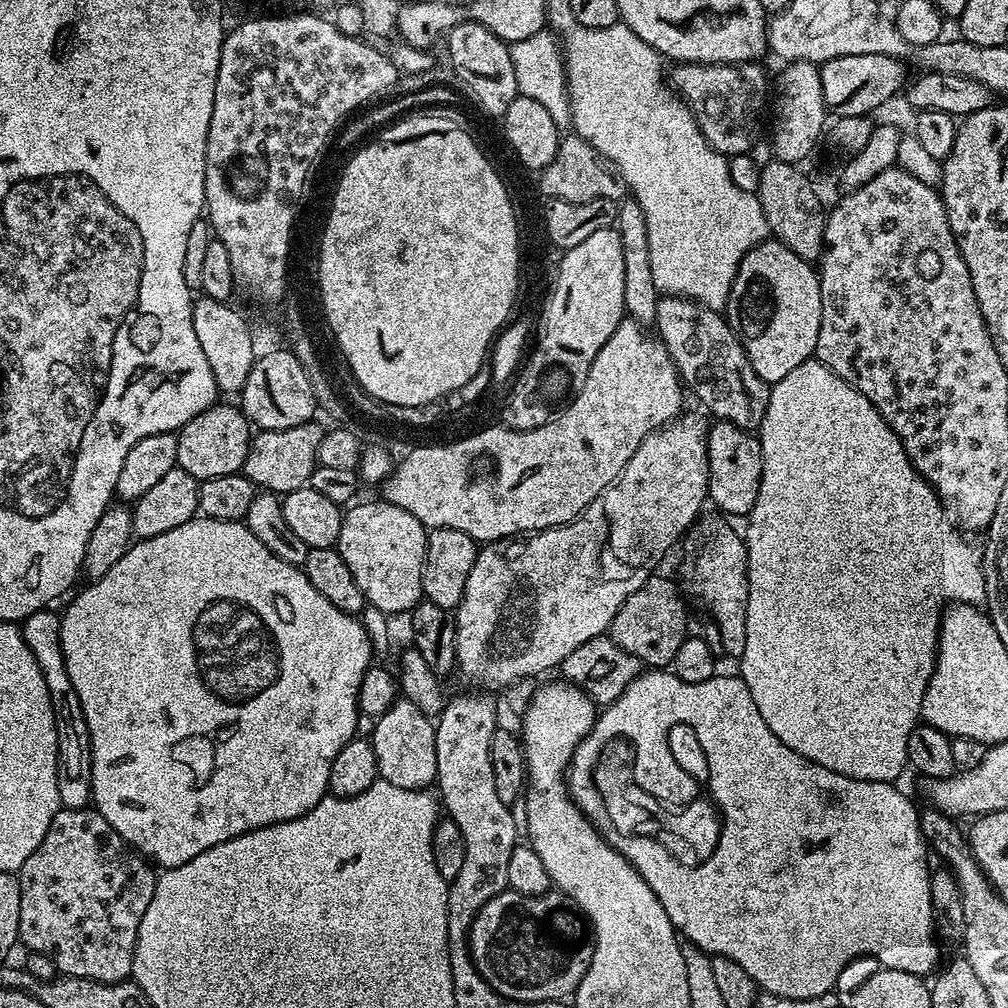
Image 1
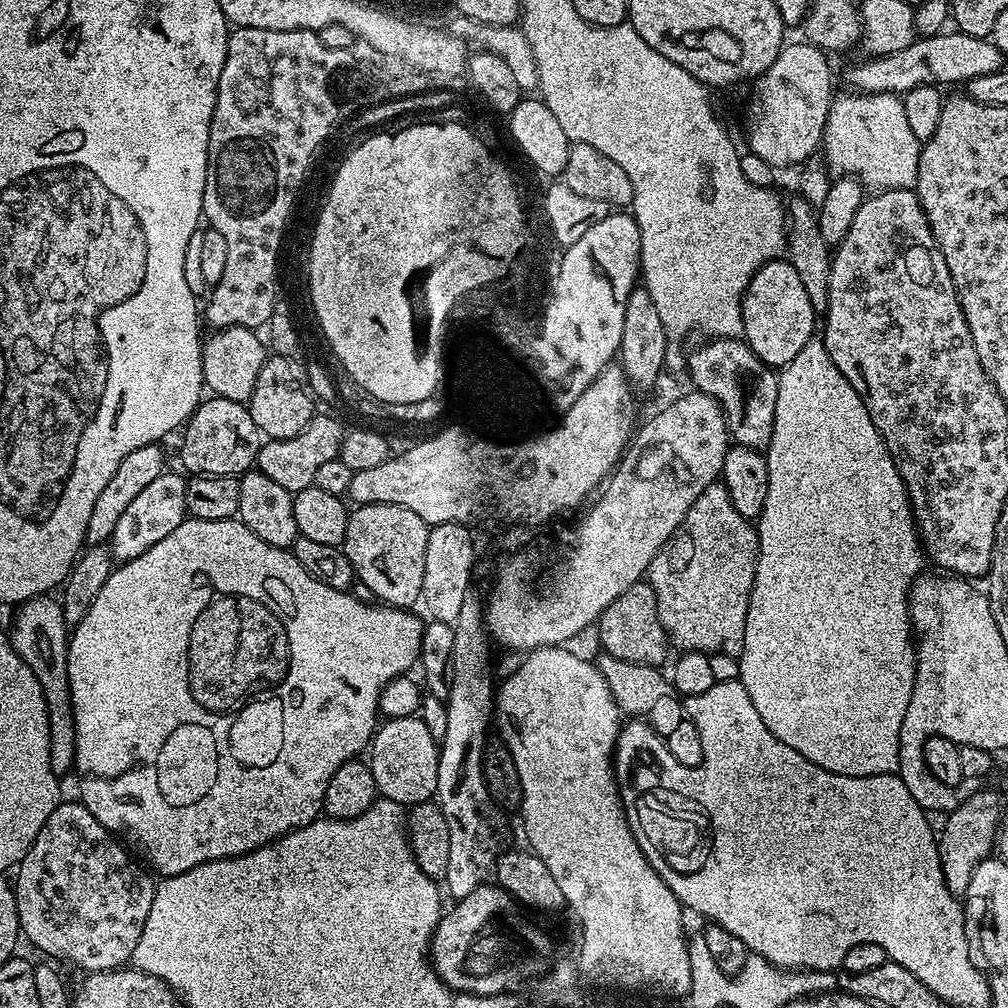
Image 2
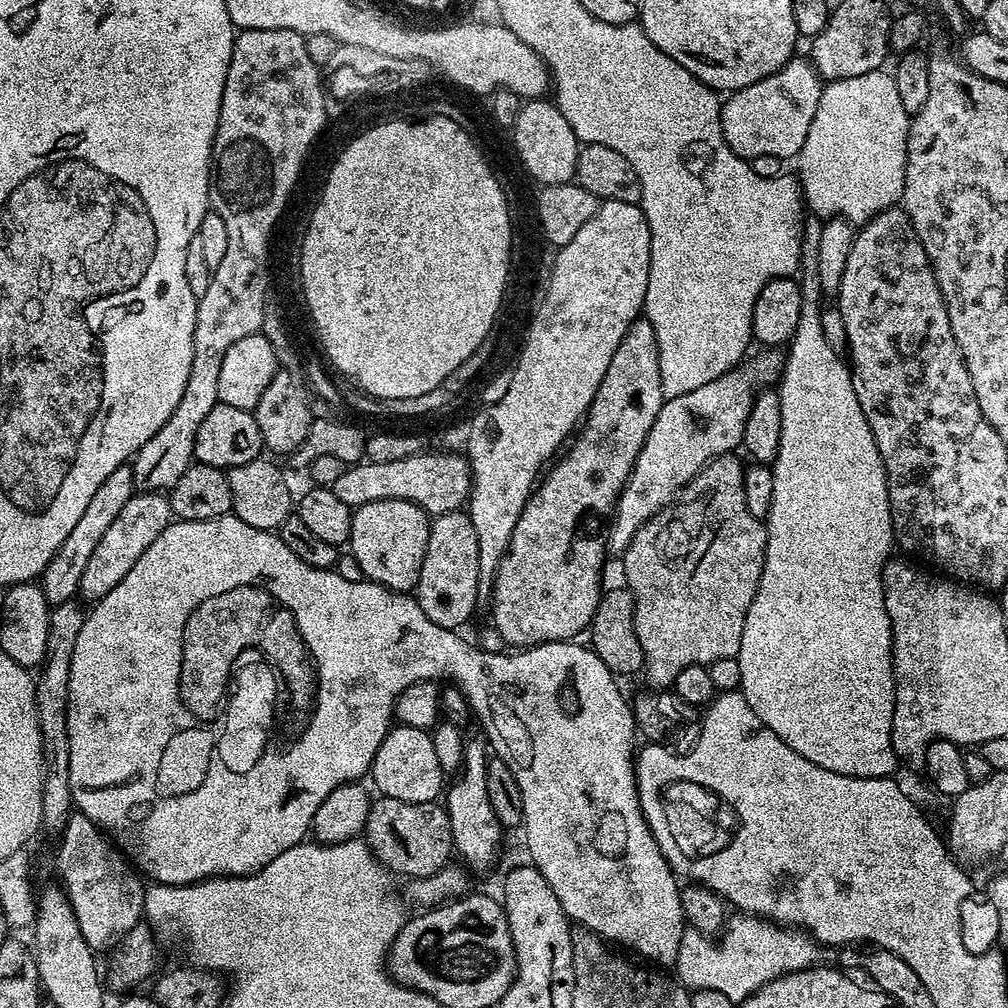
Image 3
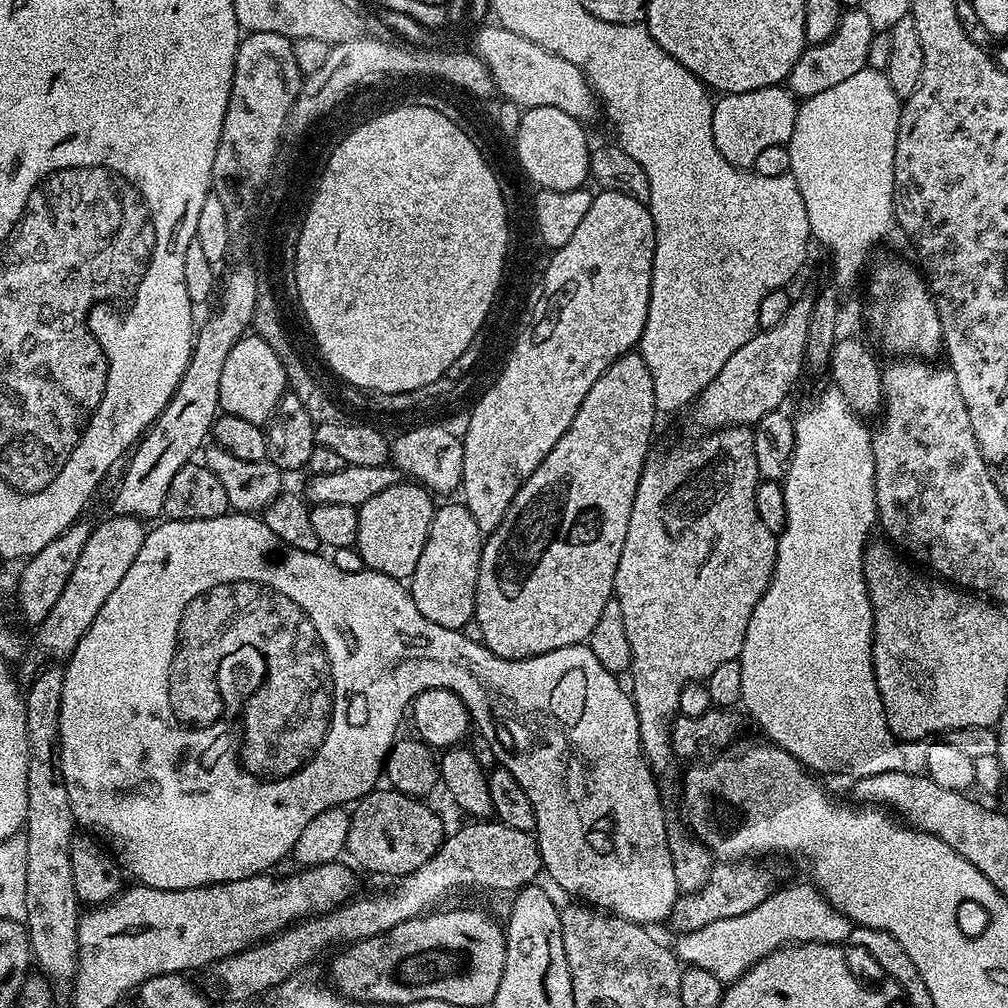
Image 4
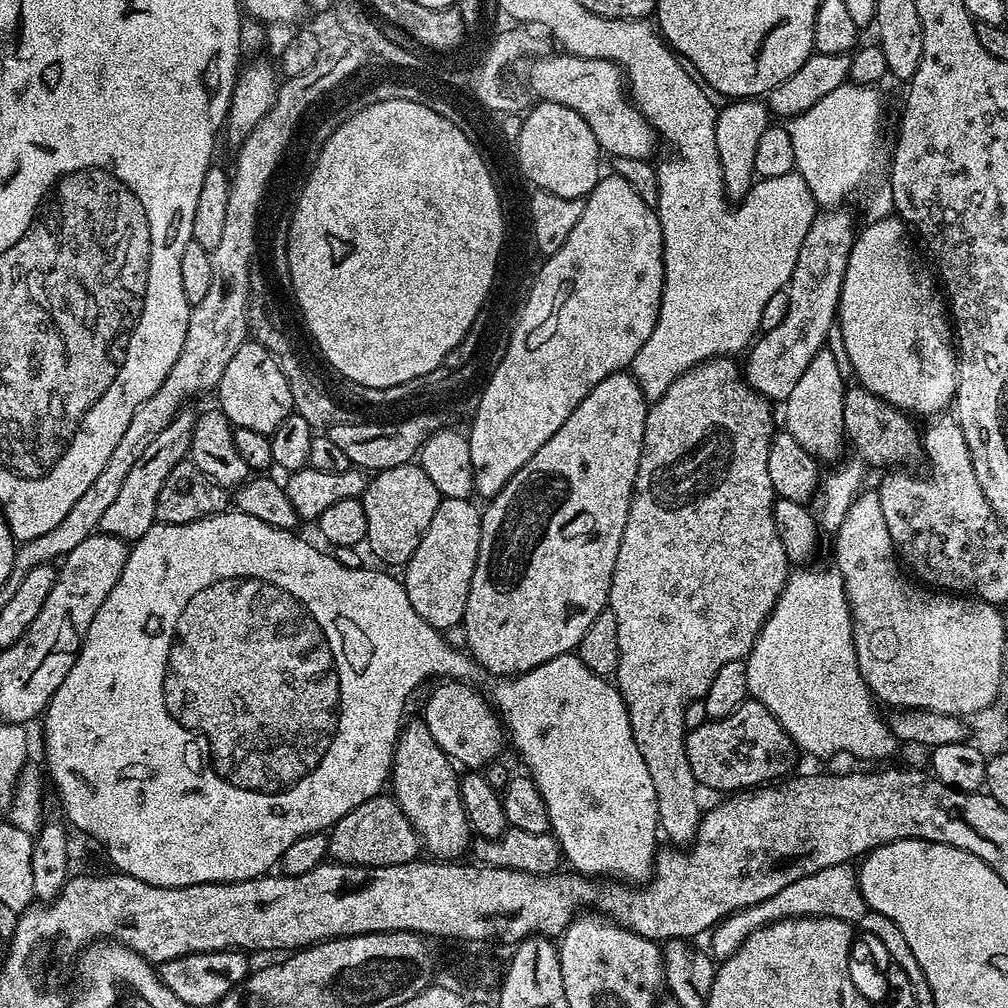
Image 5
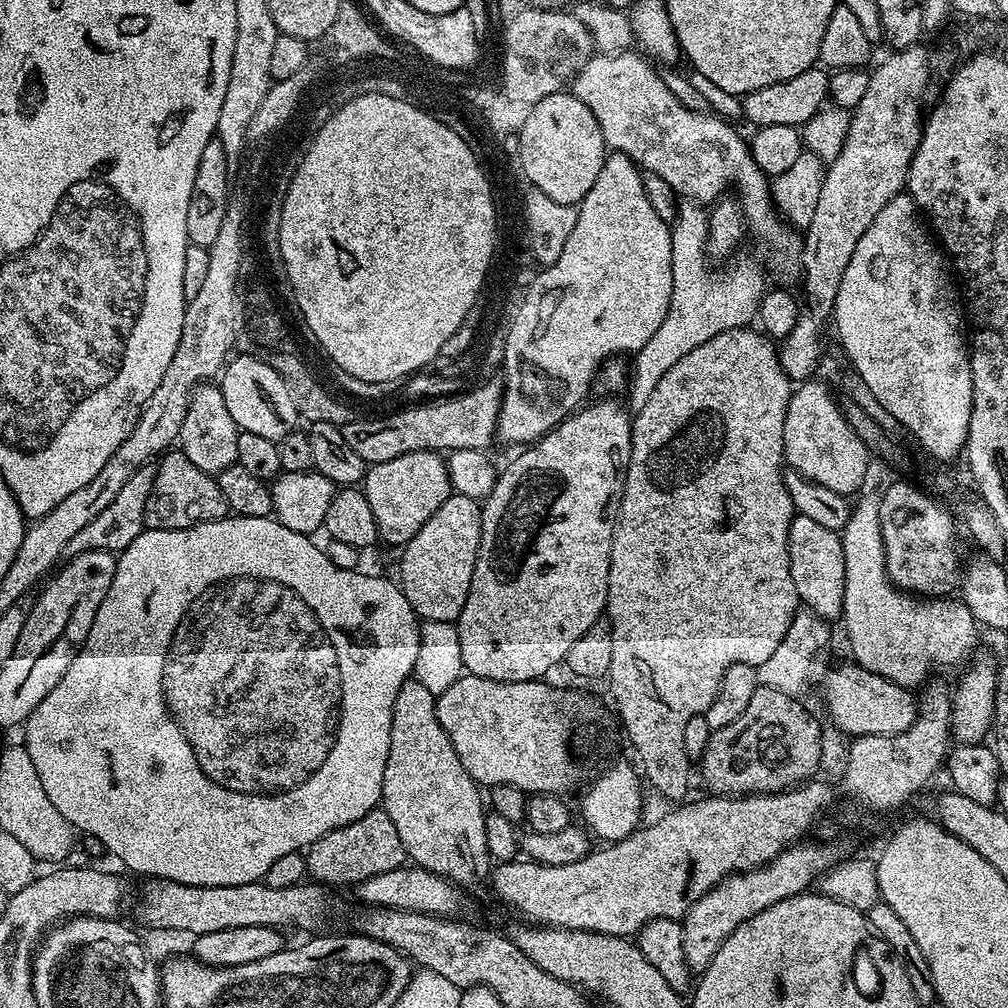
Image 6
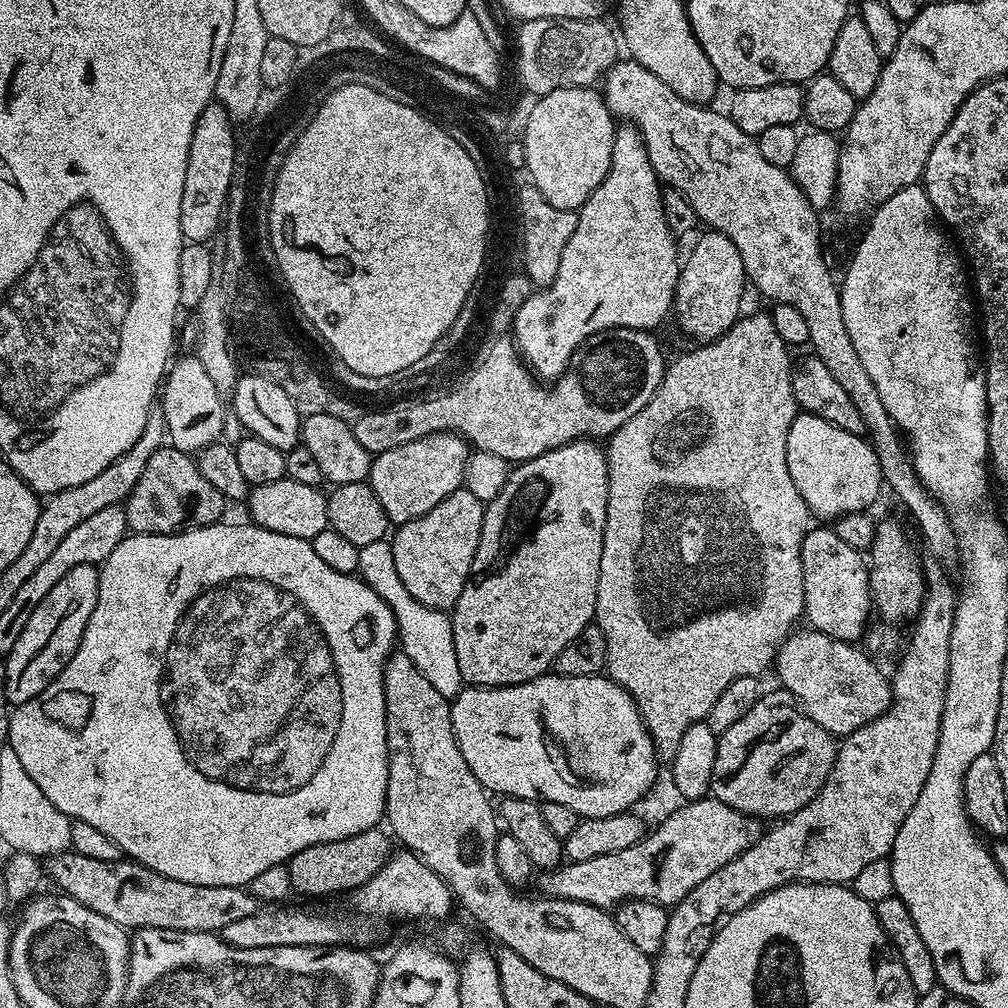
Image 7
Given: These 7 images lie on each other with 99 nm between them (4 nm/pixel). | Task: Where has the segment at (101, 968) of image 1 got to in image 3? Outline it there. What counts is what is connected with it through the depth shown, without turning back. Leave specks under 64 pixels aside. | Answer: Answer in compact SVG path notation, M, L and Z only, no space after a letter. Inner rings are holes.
M79 814L69 816L64 827L59 829L58 836L60 845L56 848L56 872L74 910L74 918L78 918L82 938L86 938L94 950L107 949L113 942L119 941L129 928L141 923L145 881L128 857L97 824L90 822L90 818Z

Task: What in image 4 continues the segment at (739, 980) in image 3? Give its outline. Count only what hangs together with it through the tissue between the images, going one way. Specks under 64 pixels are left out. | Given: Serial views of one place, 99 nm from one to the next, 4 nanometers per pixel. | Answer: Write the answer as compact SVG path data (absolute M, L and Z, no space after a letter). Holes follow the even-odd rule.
M815 883L792 884L789 888L777 887L766 902L758 902L754 910L746 910L746 914L738 914L738 918L718 918L718 922L710 922L710 926L702 926L700 930L690 930L679 933L675 938L674 951L681 965L701 968L722 982L737 980L746 970L750 970L762 958L766 958L774 950L789 944L839 944L843 945L852 933L853 923L847 916L843 916L828 900Z

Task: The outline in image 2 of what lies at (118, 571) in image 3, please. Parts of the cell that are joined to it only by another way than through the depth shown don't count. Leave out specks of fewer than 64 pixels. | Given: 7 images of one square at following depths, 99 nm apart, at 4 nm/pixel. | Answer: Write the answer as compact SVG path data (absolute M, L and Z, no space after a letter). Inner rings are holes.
M166 470L161 476L154 478L154 482L150 482L150 486L143 488L134 497L134 502L126 506L122 518L118 518L118 526L114 526L112 531L110 551L113 561L133 560L138 558L138 554L146 554L146 550L150 550L154 542L162 542L166 534L171 534L173 530L178 530L178 526L182 526L182 522L188 516L186 506L188 480L179 471L176 472Z

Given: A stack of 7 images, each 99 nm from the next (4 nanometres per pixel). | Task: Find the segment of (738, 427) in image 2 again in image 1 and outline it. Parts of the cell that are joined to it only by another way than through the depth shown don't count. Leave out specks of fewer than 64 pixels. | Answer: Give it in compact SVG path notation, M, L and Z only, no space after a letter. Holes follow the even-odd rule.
M661 295L654 332L666 346L677 372L680 373L681 381L690 392L692 387L693 394L704 403L705 413L713 412L716 420L725 420L739 428L759 429L766 414L766 406L770 402L771 387L762 378L758 378L758 374L754 374L754 366L750 366L750 358L740 345L736 331L717 309L708 308L697 300L687 300L685 296Z

